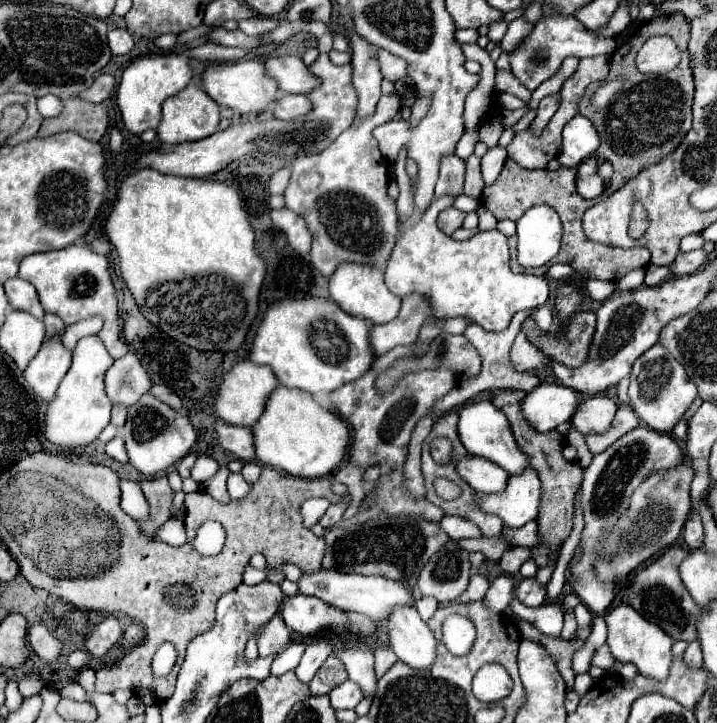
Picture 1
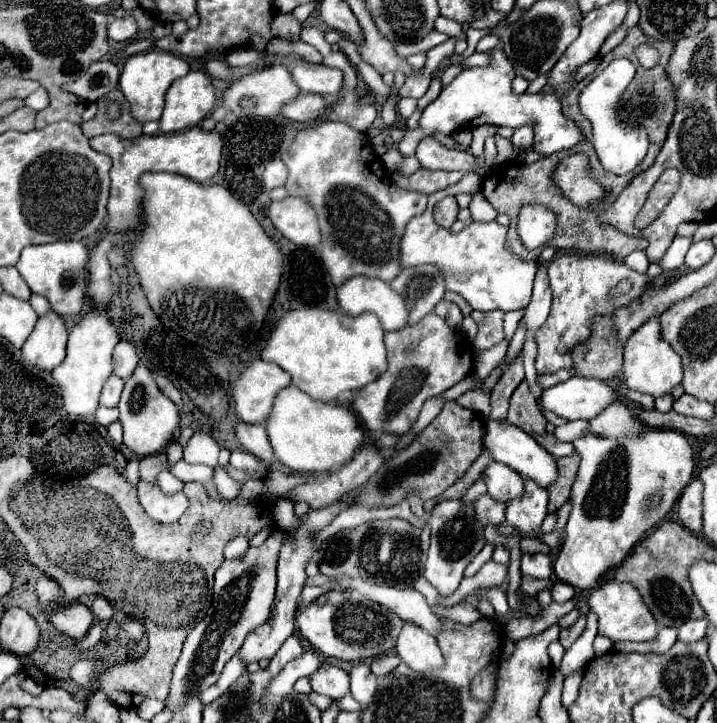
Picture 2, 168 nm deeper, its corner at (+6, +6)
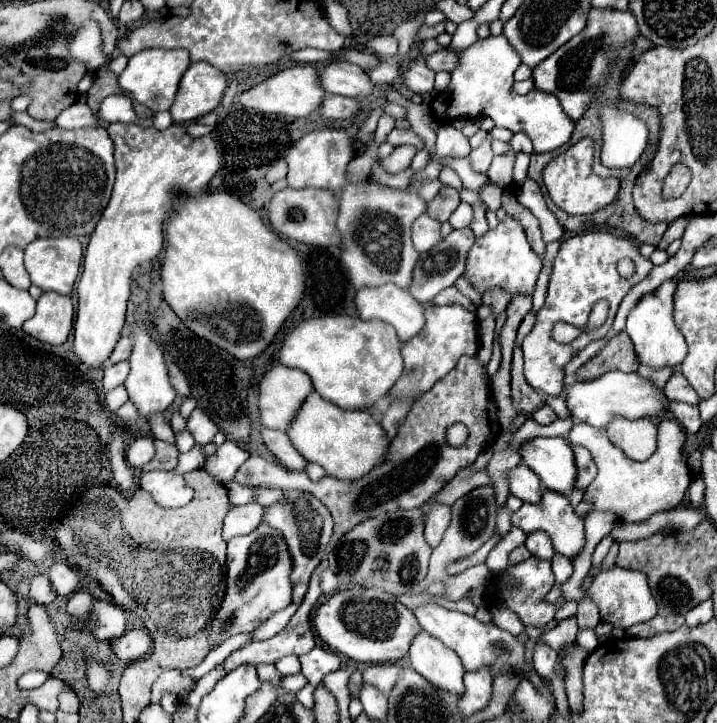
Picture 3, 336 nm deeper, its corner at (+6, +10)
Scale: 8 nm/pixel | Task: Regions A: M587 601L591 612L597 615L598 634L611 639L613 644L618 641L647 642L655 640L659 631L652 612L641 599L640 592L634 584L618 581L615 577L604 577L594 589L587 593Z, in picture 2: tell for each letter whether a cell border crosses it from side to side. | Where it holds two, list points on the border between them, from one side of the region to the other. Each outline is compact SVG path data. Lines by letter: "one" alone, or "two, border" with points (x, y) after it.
A: one

